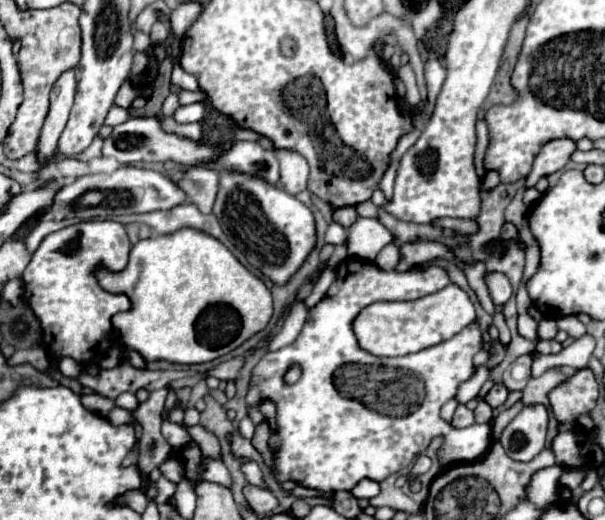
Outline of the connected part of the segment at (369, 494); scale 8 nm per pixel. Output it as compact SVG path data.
M361 480L359 484L357 484L357 488L353 488L351 490L351 494L355 496L355 498L359 498L359 500L371 500L371 498L375 498L377 494L379 494L379 484L377 482L373 482L373 480Z

